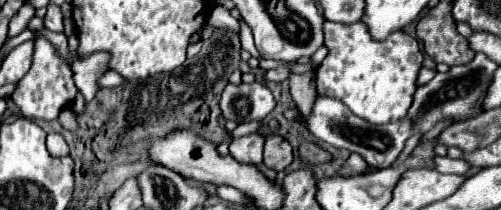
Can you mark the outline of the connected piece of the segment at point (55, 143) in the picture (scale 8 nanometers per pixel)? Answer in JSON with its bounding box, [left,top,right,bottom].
[47,133,69,157]

